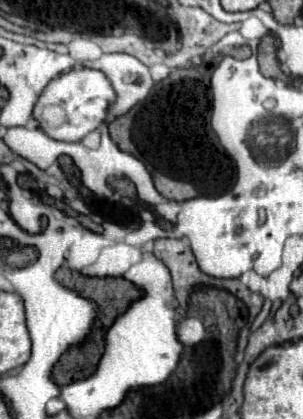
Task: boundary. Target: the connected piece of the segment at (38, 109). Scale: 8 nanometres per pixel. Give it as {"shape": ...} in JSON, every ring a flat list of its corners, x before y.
{"shape":[[76,67,48,83,48,87,44,89,34,107,34,119,48,137,56,141,74,143,82,141,106,119,106,111,114,103,114,99,116,99,114,89,102,71]]}

